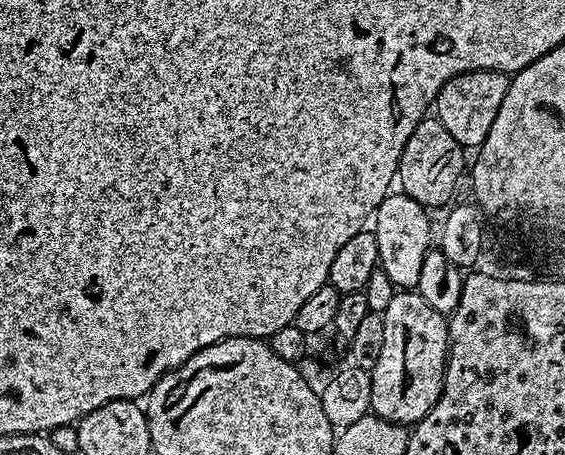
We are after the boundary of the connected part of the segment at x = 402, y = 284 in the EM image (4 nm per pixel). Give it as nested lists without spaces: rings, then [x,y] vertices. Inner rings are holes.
[[[389,194],[376,210],[374,231],[380,254],[379,271],[382,276],[384,272],[390,283],[397,284],[397,289],[412,290],[420,283],[424,263],[434,248],[434,230],[432,234],[432,220],[428,216],[431,216],[429,209],[403,194]]]

